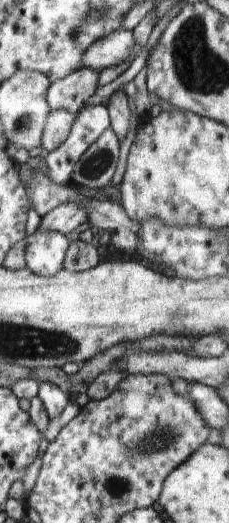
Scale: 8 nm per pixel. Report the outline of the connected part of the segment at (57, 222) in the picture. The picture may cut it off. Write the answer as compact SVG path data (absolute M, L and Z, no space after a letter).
M68 201L60 203L41 217L38 229L41 231L58 231L61 235L66 235L88 220L88 212L80 203Z

